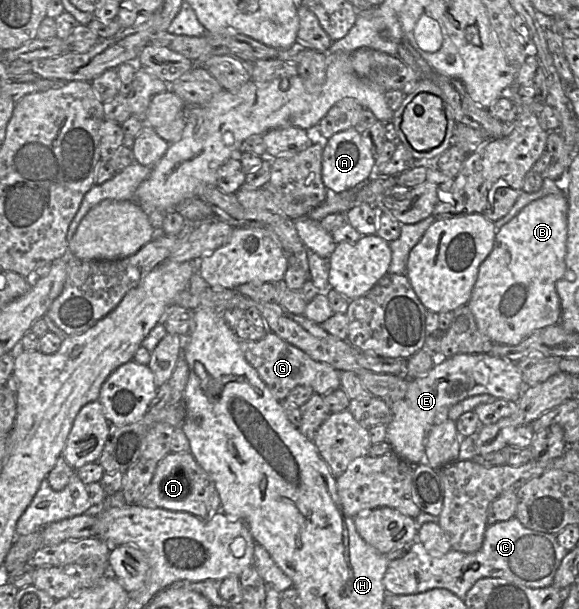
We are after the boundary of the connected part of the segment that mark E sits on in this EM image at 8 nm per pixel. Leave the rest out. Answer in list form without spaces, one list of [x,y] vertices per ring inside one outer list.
[[[459,354],[439,358],[425,377],[408,380],[410,381],[404,397],[388,403],[392,420],[387,425],[386,441],[391,445],[394,454],[411,465],[424,461],[428,433],[436,422],[447,419],[450,407],[468,397],[483,394],[518,402],[525,387],[515,362],[491,354]]]

